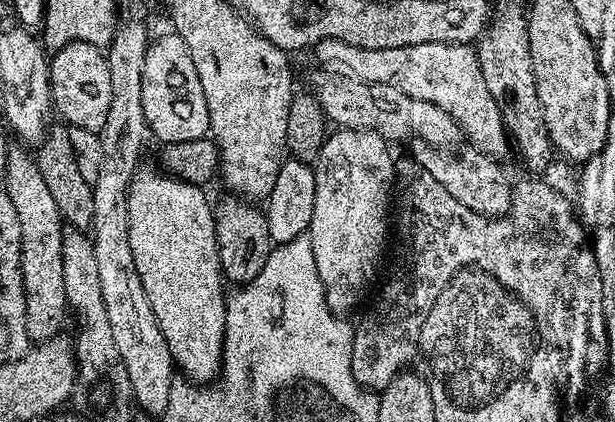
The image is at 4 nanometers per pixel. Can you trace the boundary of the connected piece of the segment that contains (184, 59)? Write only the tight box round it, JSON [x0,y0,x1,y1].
[142,31,210,143]

